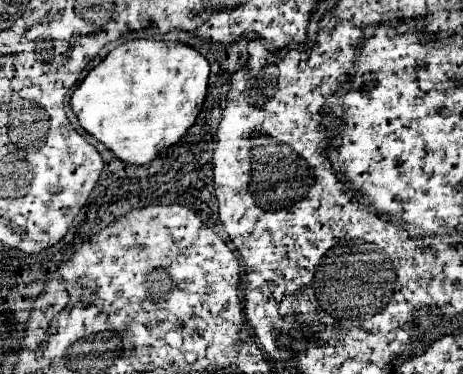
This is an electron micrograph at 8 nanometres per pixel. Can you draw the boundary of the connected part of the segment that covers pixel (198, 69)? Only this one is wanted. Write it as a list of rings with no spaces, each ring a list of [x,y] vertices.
[[[138,39],[110,51],[108,57],[96,65],[72,93],[70,107],[80,121],[80,127],[104,143],[120,161],[128,165],[146,165],[164,149],[176,145],[194,125],[206,99],[208,73],[208,61],[188,45]]]

